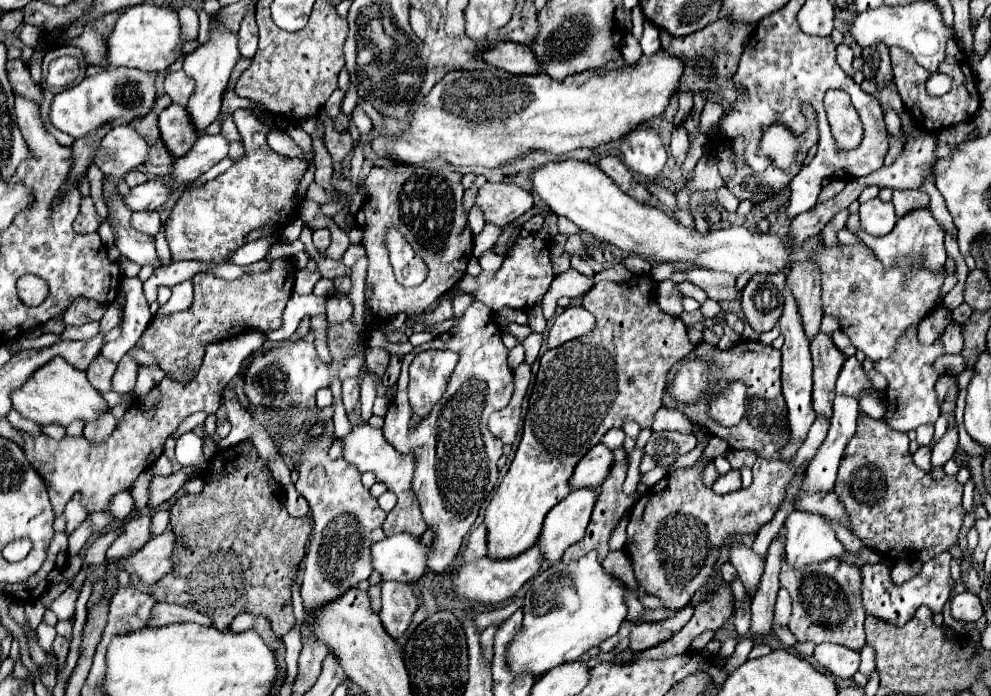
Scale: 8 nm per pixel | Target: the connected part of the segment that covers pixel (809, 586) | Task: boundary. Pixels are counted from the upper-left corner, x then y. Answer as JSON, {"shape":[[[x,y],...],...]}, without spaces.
{"shape":[[[837,558],[825,564],[811,566],[815,572],[793,572],[789,564],[783,562],[781,586],[789,590],[793,602],[793,620],[789,620],[789,630],[799,642],[833,642],[859,652],[865,646],[865,610],[861,604],[861,584],[859,566],[841,564]]]}

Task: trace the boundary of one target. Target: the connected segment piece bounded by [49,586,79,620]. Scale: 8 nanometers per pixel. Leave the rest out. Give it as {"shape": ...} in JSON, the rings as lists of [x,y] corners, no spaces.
{"shape":[[[71,586],[59,596],[59,598],[55,598],[53,600],[53,604],[49,606],[49,610],[53,610],[55,612],[55,616],[59,618],[59,620],[69,620],[71,616],[73,616],[73,612],[75,612],[75,600],[77,600],[77,590],[73,590]]]}

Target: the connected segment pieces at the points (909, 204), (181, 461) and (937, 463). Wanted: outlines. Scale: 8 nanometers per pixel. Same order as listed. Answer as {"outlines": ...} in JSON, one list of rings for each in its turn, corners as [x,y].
{"outlines":[[[[893,190],[893,204],[895,204],[897,218],[901,218],[915,208],[927,208],[929,194],[923,190]]],[[[187,432],[187,434],[183,434],[183,436],[177,438],[175,452],[177,452],[177,464],[179,466],[203,464],[205,462],[203,440],[197,434],[193,434],[193,432]]],[[[957,426],[947,430],[943,440],[931,450],[931,470],[941,468],[949,458],[953,458],[955,446],[957,446]]]]}

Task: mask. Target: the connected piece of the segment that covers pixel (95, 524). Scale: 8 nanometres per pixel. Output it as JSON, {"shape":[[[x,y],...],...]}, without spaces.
{"shape":[[[99,512],[99,514],[91,514],[89,520],[91,522],[92,532],[101,533],[106,526],[113,522],[113,516]]]}

